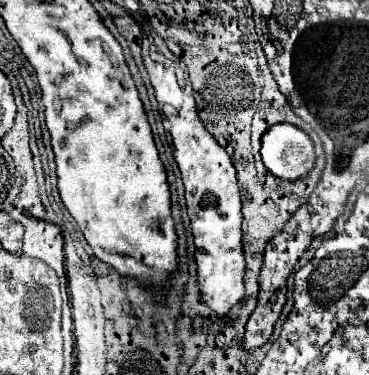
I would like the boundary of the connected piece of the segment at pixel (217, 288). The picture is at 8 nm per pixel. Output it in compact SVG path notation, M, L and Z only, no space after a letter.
M144 36L144 66L160 104L162 126L166 130L168 144L174 146L174 160L178 162L184 190L188 216L192 220L192 232L196 242L198 280L202 288L202 300L218 314L224 316L228 310L244 298L244 274L246 258L242 244L242 200L236 178L236 166L216 138L206 130L204 122L196 112L196 100L192 96L192 84L186 64L168 52L174 66L154 62L148 54L148 38Z

